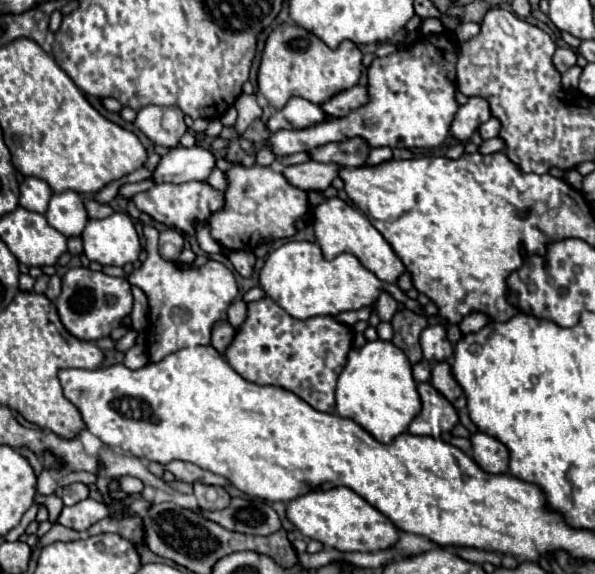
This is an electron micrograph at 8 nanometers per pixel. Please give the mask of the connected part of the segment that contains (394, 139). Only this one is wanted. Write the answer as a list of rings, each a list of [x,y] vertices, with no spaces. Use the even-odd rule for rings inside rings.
[[[437,34],[437,36],[423,36],[411,46],[407,46],[401,52],[393,52],[383,58],[375,58],[369,66],[369,104],[363,108],[353,110],[345,118],[331,118],[327,122],[315,124],[305,130],[277,130],[267,138],[267,144],[271,146],[271,152],[275,156],[291,156],[295,152],[313,150],[329,142],[341,142],[351,136],[361,136],[369,142],[371,148],[377,146],[391,146],[391,148],[433,148],[439,146],[451,132],[451,122],[457,112],[455,102],[455,42],[451,34]]]

